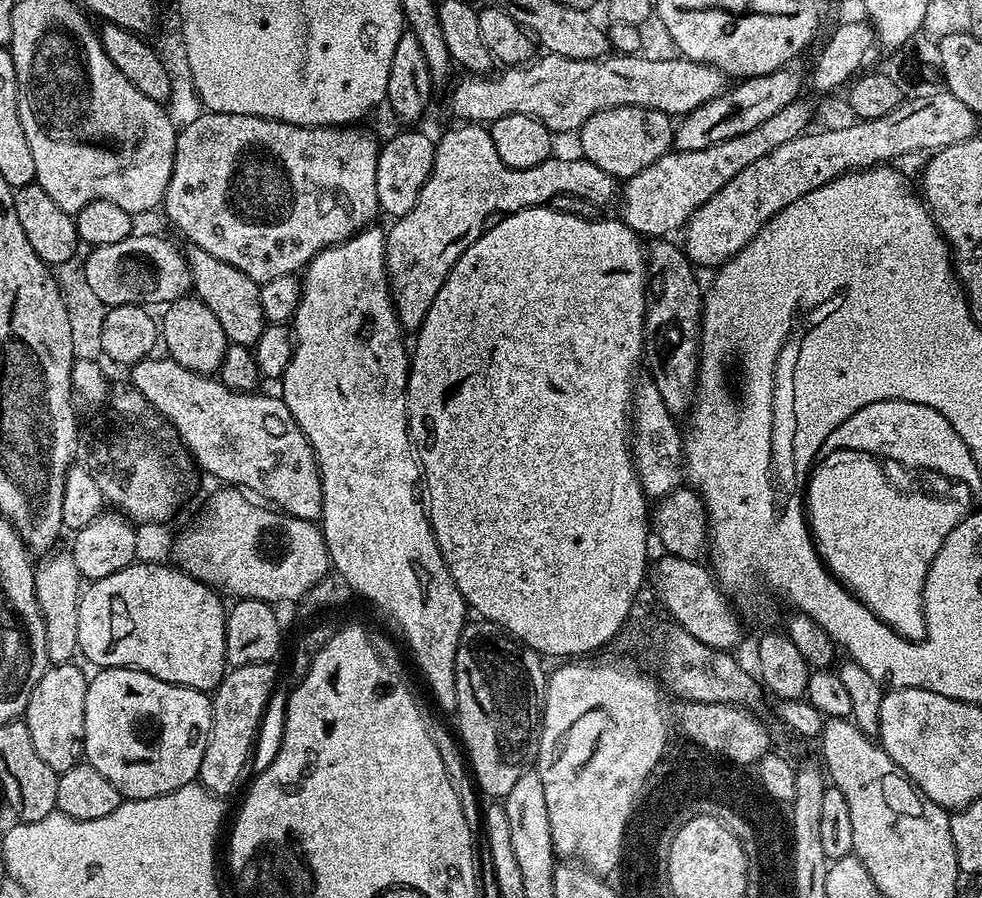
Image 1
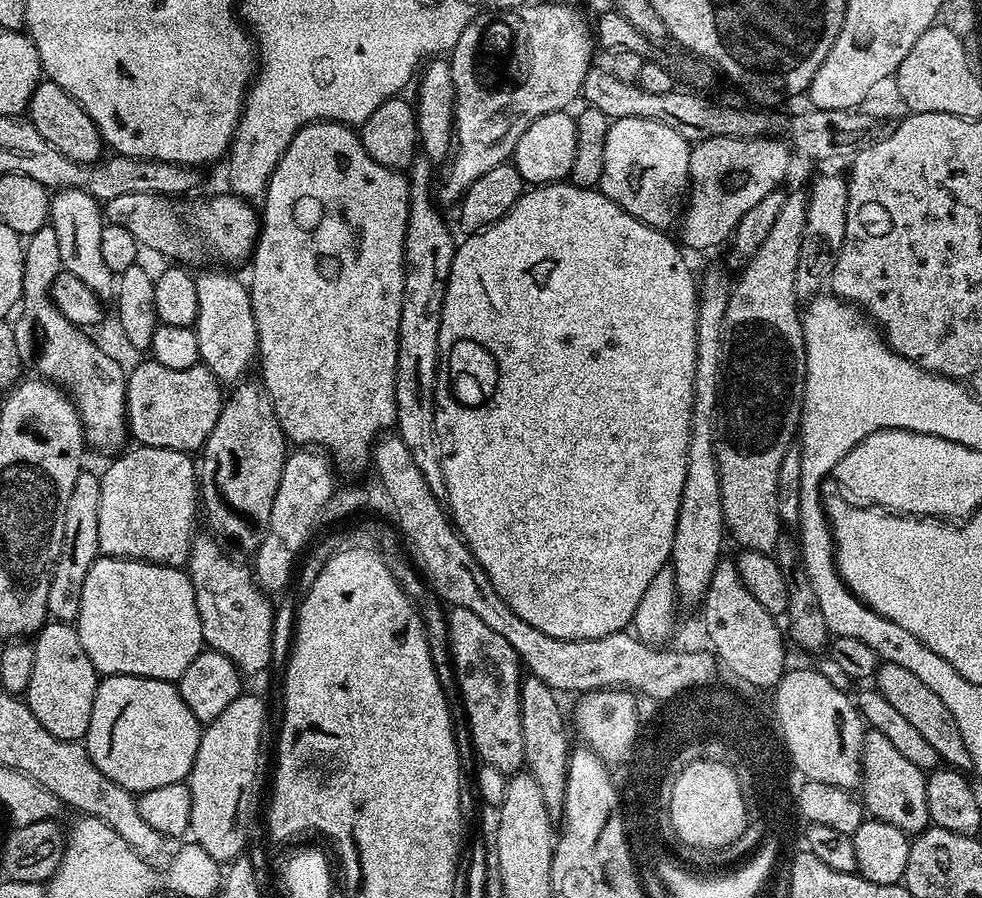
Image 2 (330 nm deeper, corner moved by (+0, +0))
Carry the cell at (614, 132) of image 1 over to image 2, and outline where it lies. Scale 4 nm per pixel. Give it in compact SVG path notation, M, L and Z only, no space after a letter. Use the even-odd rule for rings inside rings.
M626 117L612 120L606 134L606 155L598 188L626 214L638 218L651 228L668 230L681 219L682 209L690 191L690 158L692 148L688 140L668 125L650 118Z

